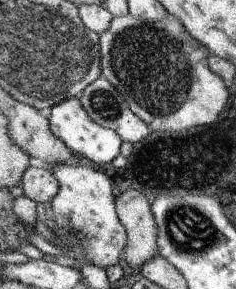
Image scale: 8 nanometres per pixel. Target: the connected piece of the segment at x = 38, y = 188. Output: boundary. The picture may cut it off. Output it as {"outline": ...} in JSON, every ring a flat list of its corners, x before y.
{"outline":[[29,166,22,174,21,188,34,203,46,205,58,194,60,186,50,169]]}

